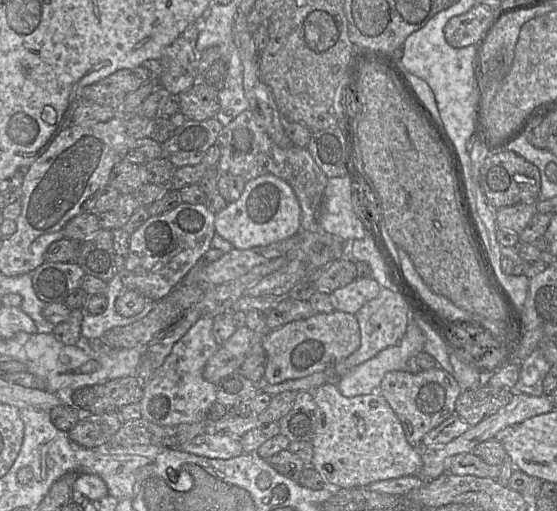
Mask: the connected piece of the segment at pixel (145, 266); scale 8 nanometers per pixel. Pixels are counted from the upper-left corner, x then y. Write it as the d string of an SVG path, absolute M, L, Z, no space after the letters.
M182 202L164 214L150 216L130 235L128 258L119 272L125 289L137 291L152 302L168 296L211 248L214 220L215 213L204 204Z

